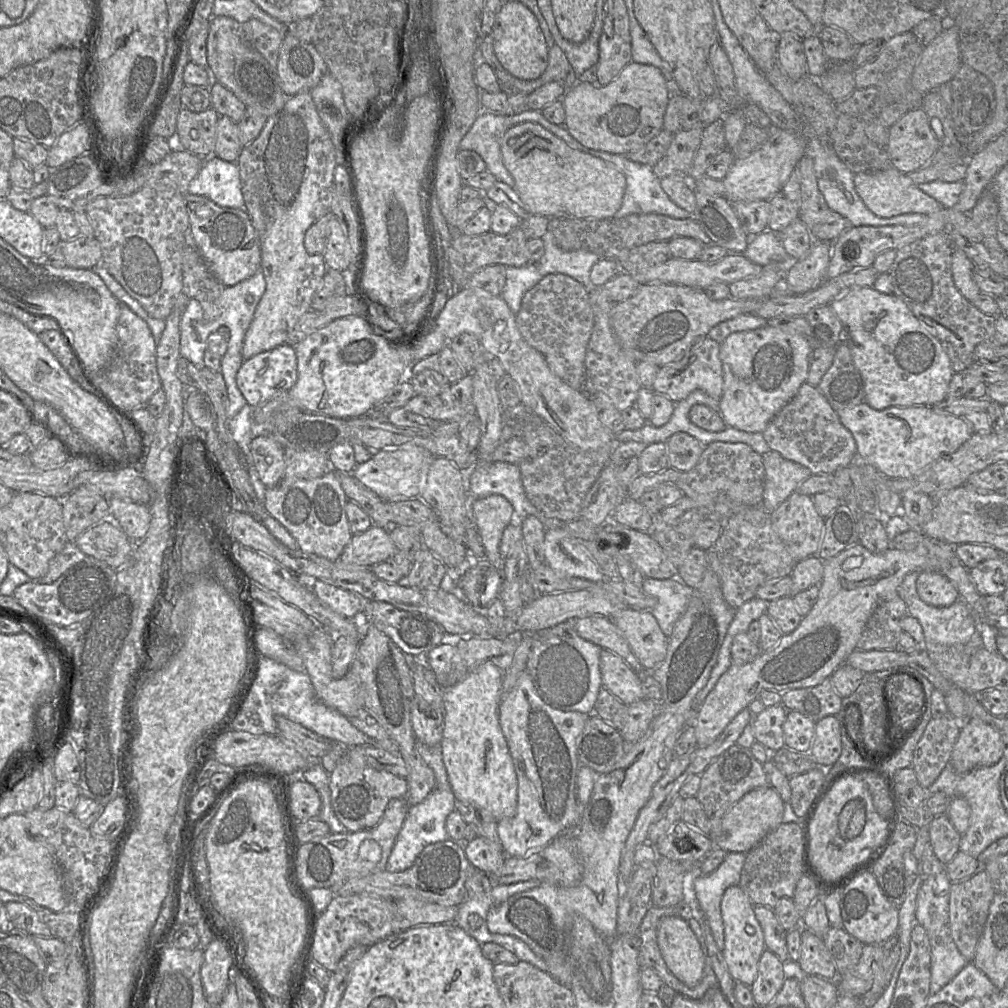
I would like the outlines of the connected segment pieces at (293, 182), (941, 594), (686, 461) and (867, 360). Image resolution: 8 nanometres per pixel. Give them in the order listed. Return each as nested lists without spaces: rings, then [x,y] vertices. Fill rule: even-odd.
[[[306,91],[289,97],[278,113],[267,118],[259,136],[242,147],[236,164],[245,210],[261,235],[260,270],[266,280],[266,290],[244,337],[242,357],[247,360],[287,343],[288,334],[299,317],[309,310],[316,299],[325,299],[317,297],[316,289],[328,266],[322,254],[307,252],[304,237],[312,224],[330,212],[334,197],[334,172],[337,165],[341,164],[341,158],[337,157],[337,150],[317,112],[310,91]]]
[[[938,571],[919,572],[916,588],[925,603],[936,607],[951,606],[960,598],[955,585],[944,573]]]
[[[684,432],[673,434],[665,443],[669,467],[682,472],[697,465],[704,448],[695,437]]]
[[[873,287],[850,290],[833,300],[829,306],[843,324],[845,337],[854,365],[864,384],[865,401],[876,410],[892,406],[935,405],[948,396],[948,388],[955,373],[947,352],[929,325],[919,320],[910,308],[894,294],[884,294]]]

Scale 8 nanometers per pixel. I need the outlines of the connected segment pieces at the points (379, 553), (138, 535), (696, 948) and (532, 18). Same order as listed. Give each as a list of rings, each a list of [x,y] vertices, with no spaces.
[[[373,525],[361,534],[354,534],[339,559],[347,564],[365,567],[390,561],[396,552],[390,531]]]
[[[110,496],[110,514],[117,525],[133,542],[140,542],[146,535],[151,521],[148,505]]]
[[[676,916],[665,917],[658,927],[658,946],[671,973],[688,987],[695,987],[704,969],[703,949],[688,923]]]
[[[518,1],[505,3],[496,15],[493,50],[501,65],[513,76],[523,80],[539,78],[547,68],[548,46],[535,14]]]

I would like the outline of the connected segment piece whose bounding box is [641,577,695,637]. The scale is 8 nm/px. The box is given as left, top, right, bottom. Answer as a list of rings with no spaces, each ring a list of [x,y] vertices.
[[[678,577],[663,580],[645,578],[641,590],[657,599],[651,612],[662,632],[669,637],[695,591]]]

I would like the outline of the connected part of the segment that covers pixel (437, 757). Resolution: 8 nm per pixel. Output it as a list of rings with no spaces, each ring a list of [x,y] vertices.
[[[417,741],[417,748],[422,759],[435,775],[436,787],[424,801],[409,807],[387,862],[386,870],[390,872],[401,872],[410,868],[426,846],[449,839],[446,819],[451,812],[455,811],[457,800],[449,783],[440,747],[430,747]]]

